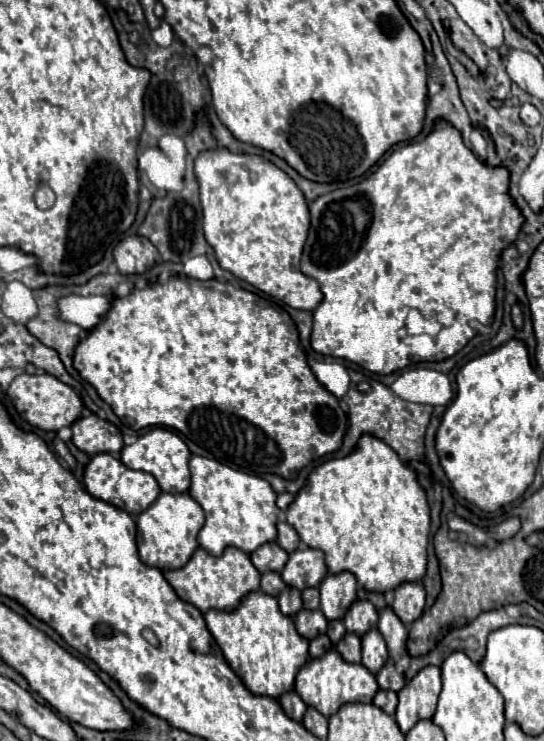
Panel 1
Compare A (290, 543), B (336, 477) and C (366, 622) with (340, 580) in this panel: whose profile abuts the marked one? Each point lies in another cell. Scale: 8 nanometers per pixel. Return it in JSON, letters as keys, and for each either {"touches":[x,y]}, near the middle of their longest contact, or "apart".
{"A":"apart","B":{"touches":[349,573]},"C":{"touches":[348,609]}}

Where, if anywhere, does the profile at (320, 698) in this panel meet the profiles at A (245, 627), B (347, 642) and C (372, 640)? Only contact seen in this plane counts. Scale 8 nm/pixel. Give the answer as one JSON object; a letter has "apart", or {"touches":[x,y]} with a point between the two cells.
{"A":{"touches":[298,671]},"B":{"touches":[344,659]},"C":{"touches":[367,668]}}

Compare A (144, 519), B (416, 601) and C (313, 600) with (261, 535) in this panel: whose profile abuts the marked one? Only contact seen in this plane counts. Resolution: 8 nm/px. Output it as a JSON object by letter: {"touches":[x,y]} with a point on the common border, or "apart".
{"A":{"touches":[203,513]},"B":"apart","C":"apart"}

